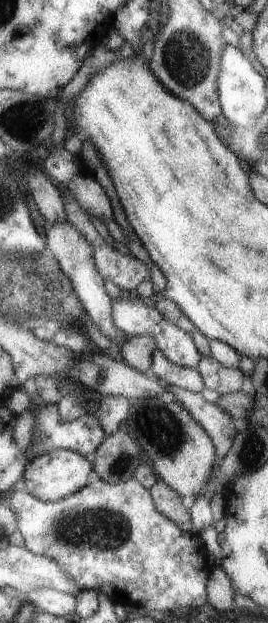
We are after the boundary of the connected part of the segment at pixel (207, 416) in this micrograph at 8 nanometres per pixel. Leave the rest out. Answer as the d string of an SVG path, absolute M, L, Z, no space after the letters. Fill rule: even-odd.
M165 385L167 394L174 401L183 405L184 409L189 412L190 417L201 425L201 428L211 439L214 448L214 467L216 467L218 461L228 453L231 439L236 433L232 418L215 403L205 401L200 392L191 392Z

